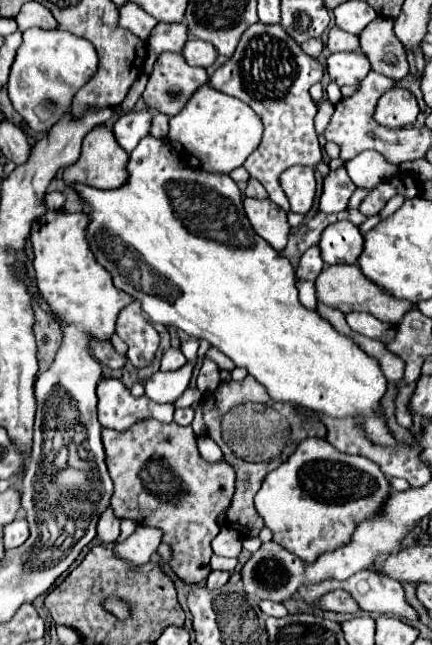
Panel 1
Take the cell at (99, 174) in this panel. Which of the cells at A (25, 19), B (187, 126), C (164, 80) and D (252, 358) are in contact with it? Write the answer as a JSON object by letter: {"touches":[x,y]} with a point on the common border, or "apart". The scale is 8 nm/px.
{"A":"apart","B":"apart","C":"apart","D":{"touches":[109,188]}}

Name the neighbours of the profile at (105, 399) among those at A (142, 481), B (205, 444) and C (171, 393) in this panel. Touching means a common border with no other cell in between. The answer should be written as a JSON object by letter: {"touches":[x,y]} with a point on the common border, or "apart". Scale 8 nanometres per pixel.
{"A":{"touches":[134,424]},"B":"apart","C":{"touches":[156,401]}}

